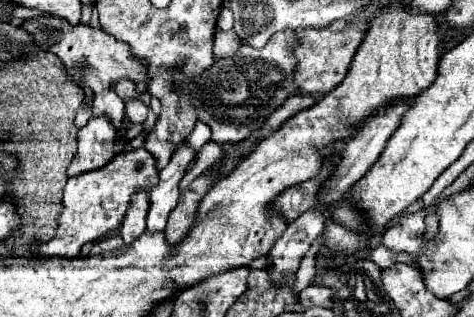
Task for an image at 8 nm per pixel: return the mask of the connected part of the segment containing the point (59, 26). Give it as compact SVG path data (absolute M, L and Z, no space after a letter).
M41 17L41 19L31 19L23 25L27 33L33 33L39 43L45 43L45 49L53 51L65 65L67 73L73 77L73 81L83 83L89 91L93 91L93 113L105 113L113 119L113 125L121 125L125 117L125 105L117 97L117 93L109 87L111 81L119 79L131 79L135 83L137 93L147 91L147 69L145 61L141 57L135 57L129 49L129 45L117 41L113 35L105 33L103 29L93 29L87 25L69 25L67 21L61 21L59 17Z

